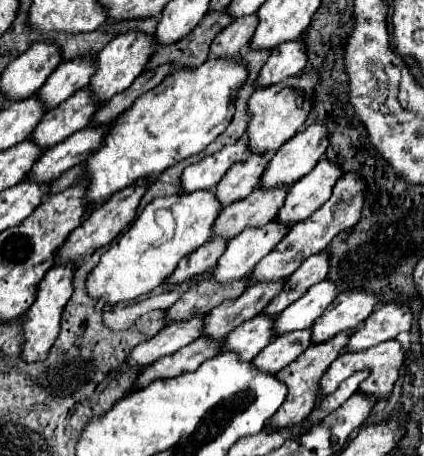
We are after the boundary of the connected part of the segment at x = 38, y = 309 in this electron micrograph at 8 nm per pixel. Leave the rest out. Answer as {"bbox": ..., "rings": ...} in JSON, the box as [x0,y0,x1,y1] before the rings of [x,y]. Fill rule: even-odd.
{"bbox":[22,263,76,361],"rings":[[[60,263],[60,265],[54,265],[48,271],[48,275],[42,279],[42,283],[38,287],[36,301],[26,311],[26,319],[24,319],[24,339],[26,339],[24,345],[22,345],[22,359],[24,361],[42,361],[48,355],[48,351],[50,351],[54,339],[56,339],[56,333],[60,329],[62,309],[68,303],[72,289],[74,289],[72,287],[74,269],[76,269],[74,263]]]}

